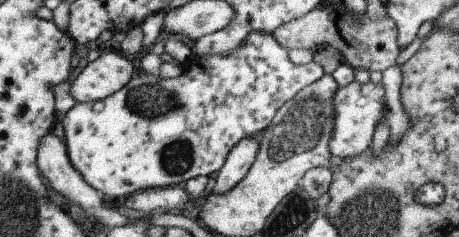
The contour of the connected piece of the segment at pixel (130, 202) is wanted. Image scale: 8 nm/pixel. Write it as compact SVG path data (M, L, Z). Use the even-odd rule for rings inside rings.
M171 186L158 190L135 192L125 198L124 207L134 211L148 213L155 209L176 209L187 202L187 193L183 186Z

